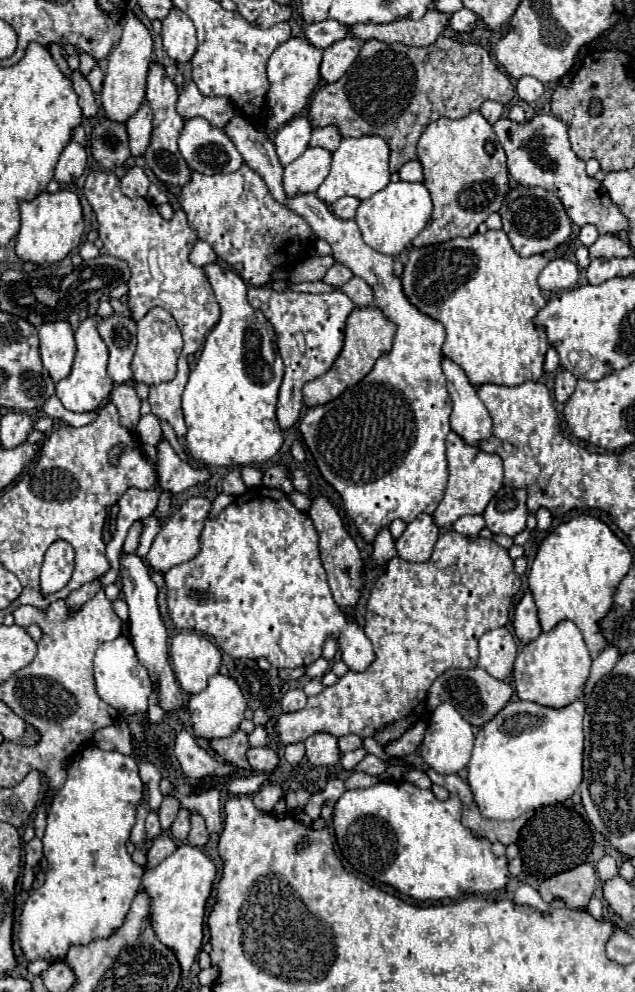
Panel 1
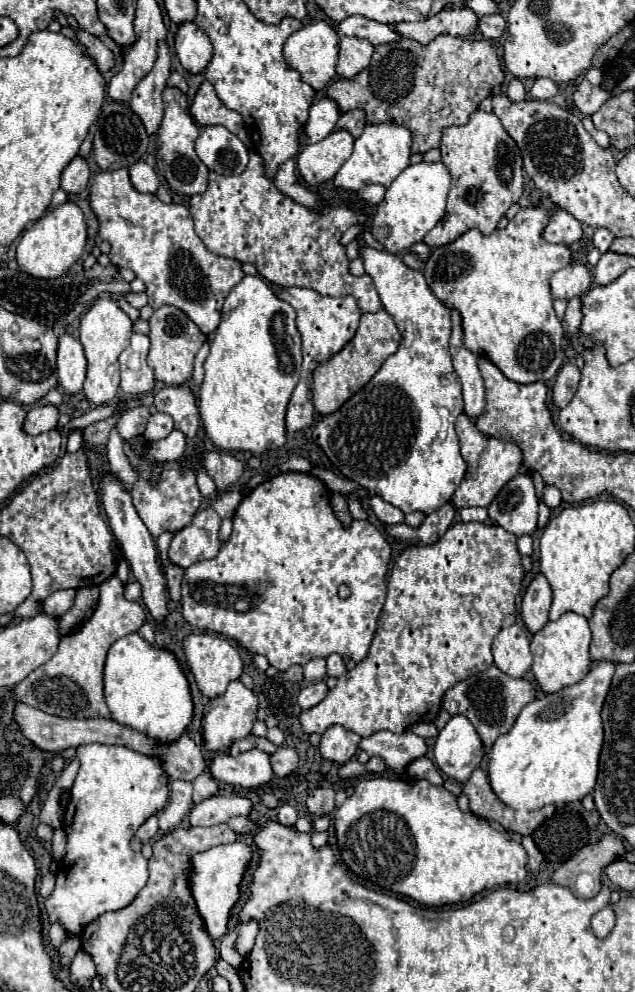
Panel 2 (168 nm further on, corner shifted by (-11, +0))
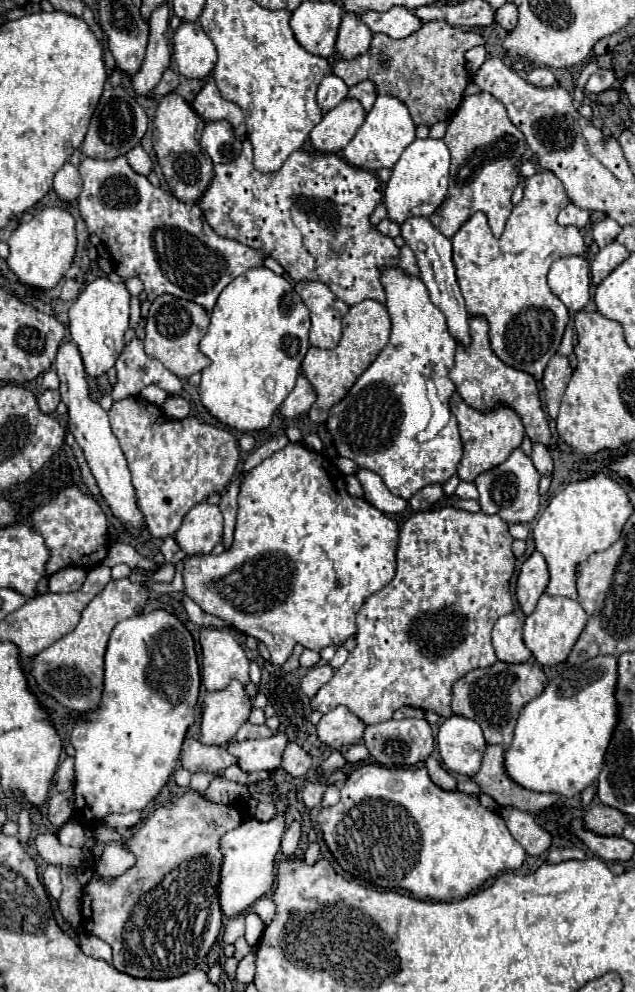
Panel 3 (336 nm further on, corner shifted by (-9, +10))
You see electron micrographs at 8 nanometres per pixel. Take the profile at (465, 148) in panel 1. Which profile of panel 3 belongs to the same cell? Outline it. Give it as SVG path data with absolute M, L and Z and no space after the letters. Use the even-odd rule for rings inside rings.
M489 92L465 96L445 134L445 142L451 150L451 178L449 194L445 202L431 214L433 226L437 226L447 238L451 238L463 222L477 210L485 212L494 236L501 236L505 222L513 210L511 194L517 184L517 160L525 152L523 132L509 120L507 108Z

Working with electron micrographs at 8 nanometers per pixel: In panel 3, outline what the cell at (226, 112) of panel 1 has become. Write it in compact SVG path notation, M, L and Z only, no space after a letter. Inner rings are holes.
M207 80L203 90L197 94L197 98L193 100L193 108L207 122L211 122L211 120L227 120L233 126L237 138L245 140L245 116L243 116L241 108L235 102L225 100L219 94L213 80Z

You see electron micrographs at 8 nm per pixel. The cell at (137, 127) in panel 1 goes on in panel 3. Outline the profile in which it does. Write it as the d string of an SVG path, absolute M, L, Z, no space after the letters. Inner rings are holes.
M161 4L151 12L149 28L151 28L151 36L149 36L149 46L147 46L143 66L131 78L133 88L139 96L149 96L149 90L157 86L157 82L161 80L163 72L169 68L169 62L171 62L169 36L167 36L167 28L169 28L169 6L167 4Z

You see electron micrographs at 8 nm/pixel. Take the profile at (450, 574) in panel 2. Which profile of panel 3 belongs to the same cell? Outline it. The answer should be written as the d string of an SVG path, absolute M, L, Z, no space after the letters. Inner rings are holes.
M437 508L437 510L423 510L423 512L415 512L401 528L401 538L399 538L399 550L397 550L397 574L395 578L383 586L379 592L371 594L369 598L365 598L361 610L357 612L357 634L355 634L355 648L349 652L349 658L343 666L339 666L333 674L333 678L315 694L311 706L313 710L319 712L329 712L337 706L347 706L353 714L357 714L365 724L377 724L383 720L389 720L389 710L391 710L391 698L395 696L395 704L399 710L401 706L413 706L413 708L421 708L421 710L433 710L437 712L441 718L449 718L451 712L451 696L453 696L453 684L465 676L467 672L475 670L475 668L487 668L493 666L497 662L495 650L491 646L491 630L493 624L497 622L499 616L511 614L513 612L513 598L511 598L511 590L509 590L509 578L513 576L515 570L515 556L511 552L511 534L509 534L509 524L505 520L501 520L497 514L489 516L485 512L467 512L467 510L457 510L457 508Z

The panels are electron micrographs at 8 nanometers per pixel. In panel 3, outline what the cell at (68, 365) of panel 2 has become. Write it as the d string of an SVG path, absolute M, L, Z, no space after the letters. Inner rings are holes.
M63 342L59 346L55 368L57 368L61 386L59 386L59 390L45 390L39 398L39 408L41 408L41 412L51 414L63 398L63 404L69 410L69 428L71 428L77 444L85 452L87 464L91 468L99 488L101 488L101 494L103 494L107 506L111 508L111 512L117 518L123 520L123 524L127 526L127 530L131 534L137 534L143 528L143 514L137 510L135 490L133 490L133 484L131 484L131 474L129 474L125 456L121 452L121 446L119 446L115 434L111 432L107 412L101 408L101 404L91 400L91 396L89 396L89 384L87 384L87 374L83 370L83 360L81 360L81 354L79 354L79 350L73 342Z

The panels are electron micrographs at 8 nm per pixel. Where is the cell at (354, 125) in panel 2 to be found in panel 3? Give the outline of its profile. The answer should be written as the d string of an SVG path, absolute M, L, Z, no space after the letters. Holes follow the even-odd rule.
M363 80L359 84L355 84L353 88L349 88L349 98L357 98L365 112L369 112L375 104L375 98L377 98L377 90L375 90L375 84L371 80Z

